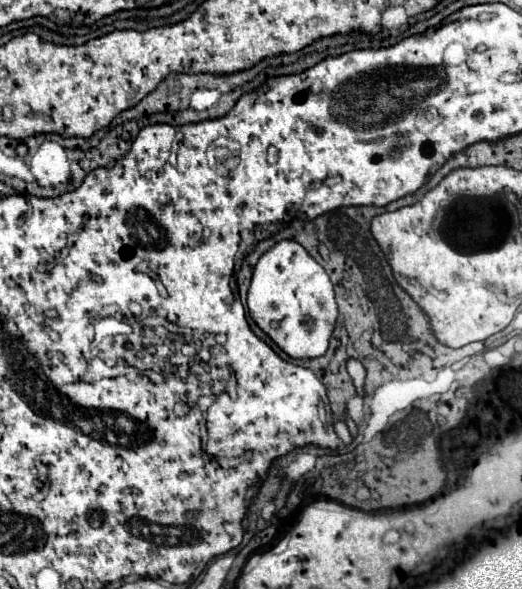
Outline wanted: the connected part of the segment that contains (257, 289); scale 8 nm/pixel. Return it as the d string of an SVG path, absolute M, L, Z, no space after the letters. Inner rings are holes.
M281 240L271 250L267 250L253 268L249 292L247 292L247 308L255 324L291 358L317 358L327 352L329 338L337 320L337 304L333 296L333 284L329 275L317 264L311 254L295 240ZM303 316L315 316L315 324L301 324Z

